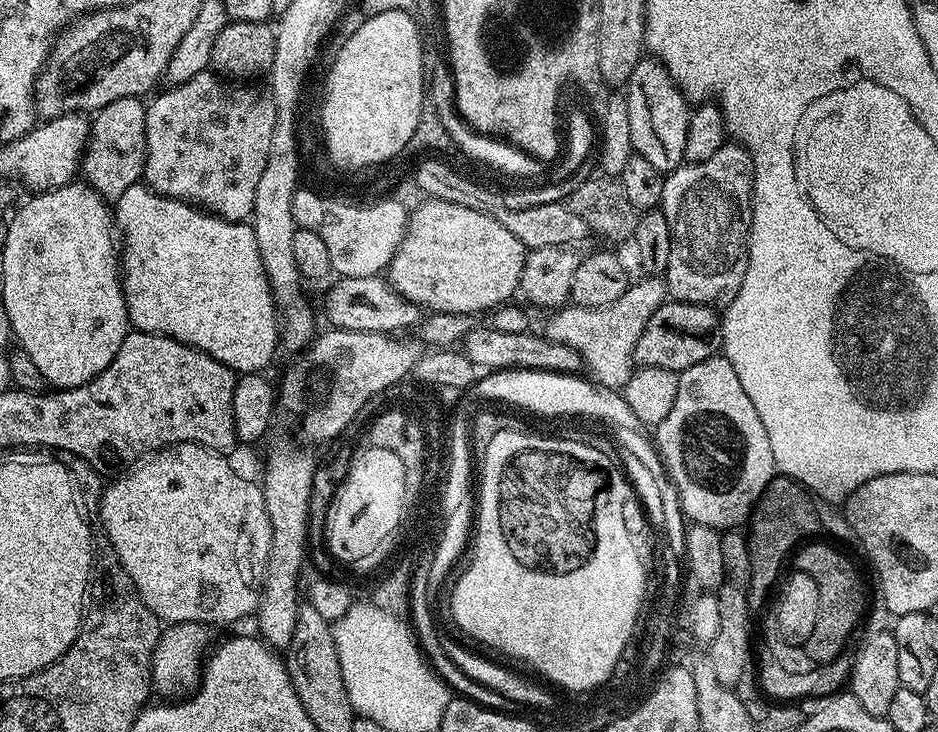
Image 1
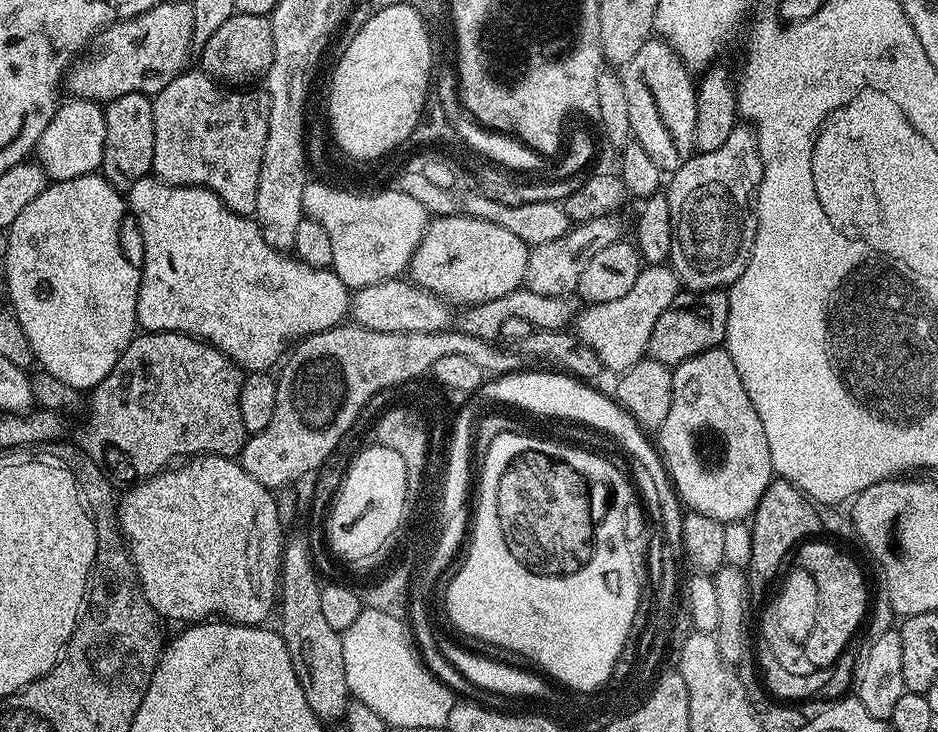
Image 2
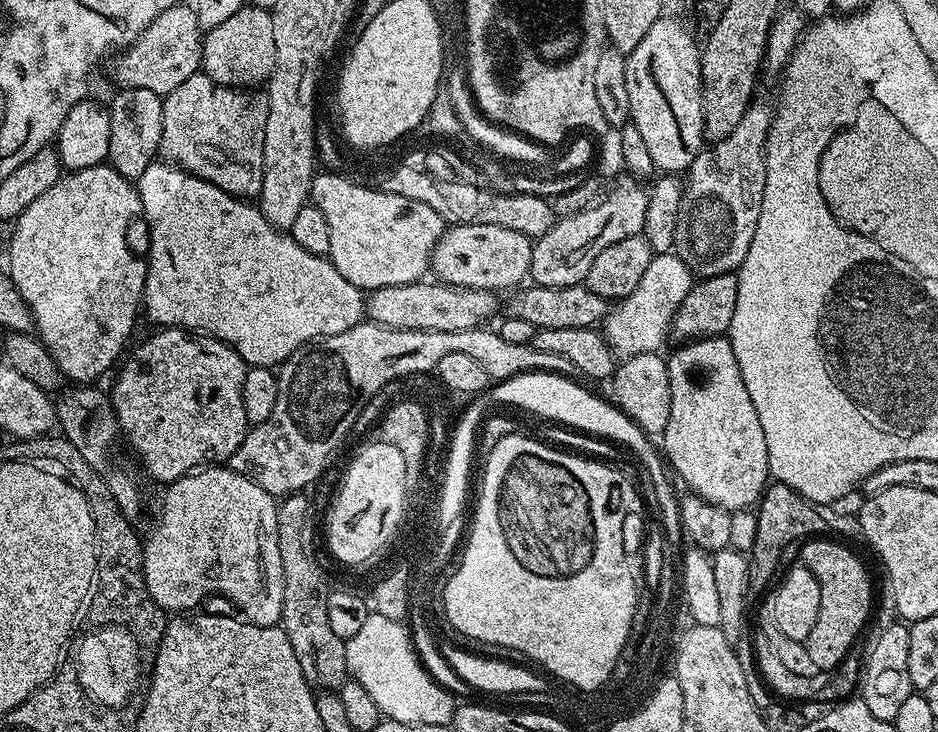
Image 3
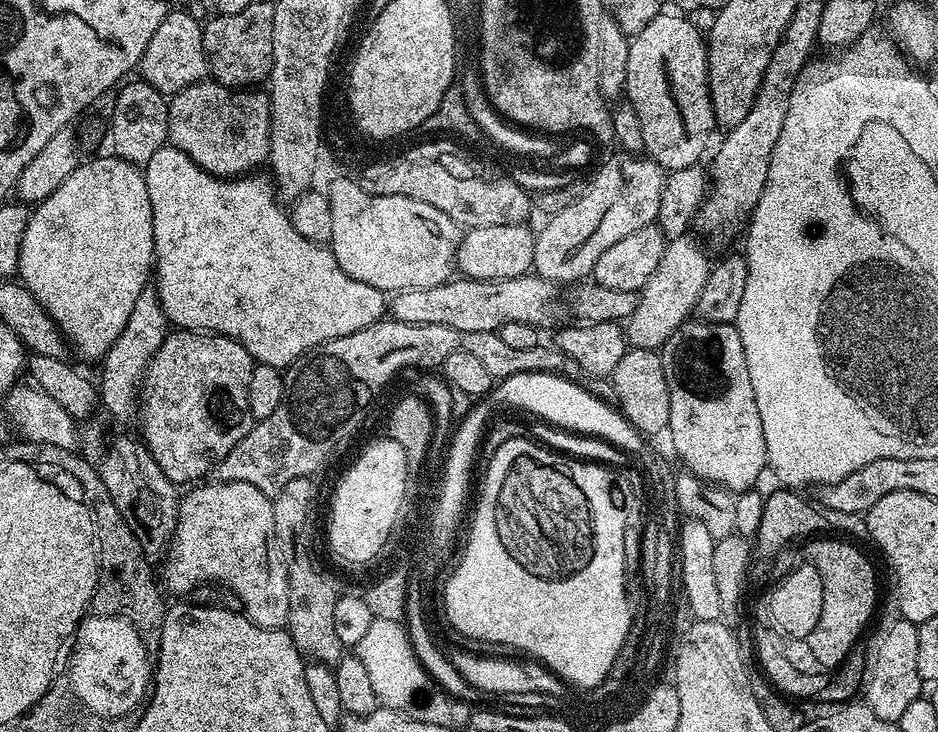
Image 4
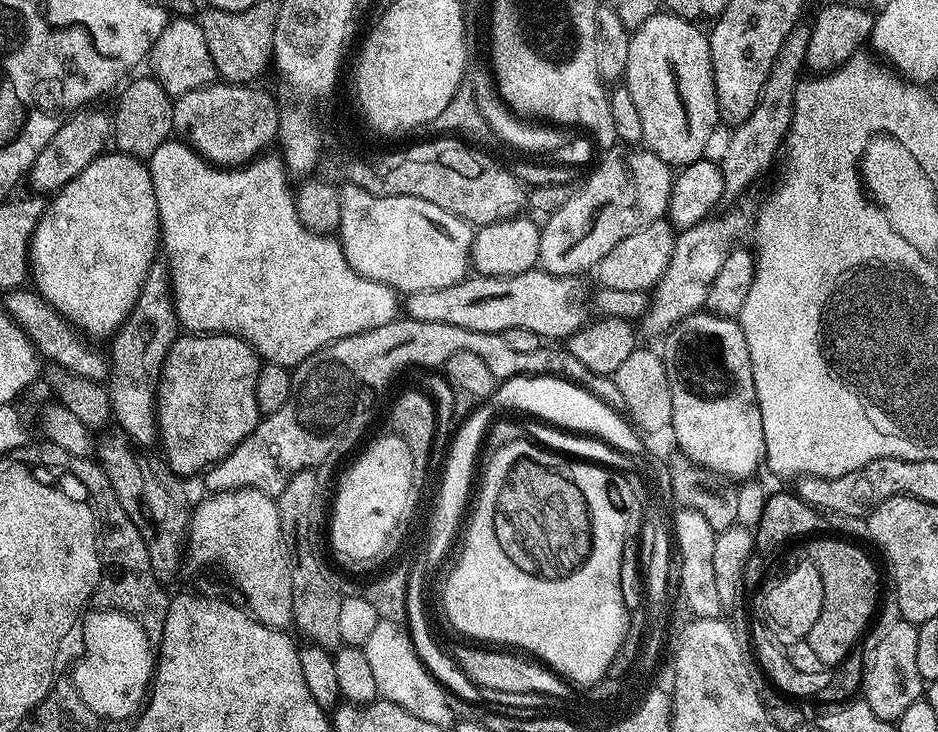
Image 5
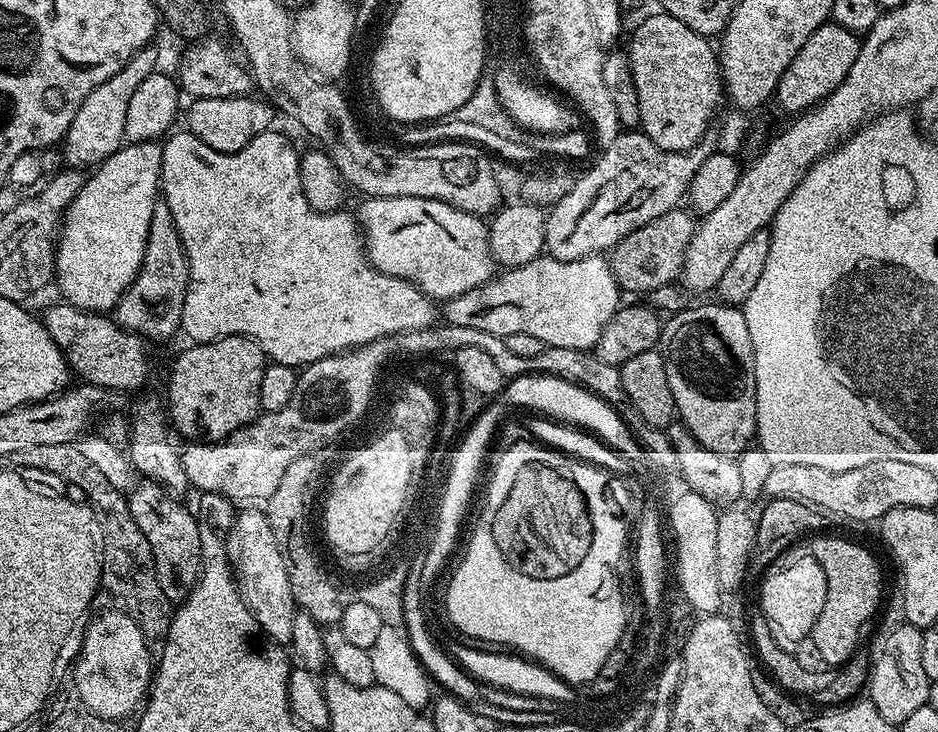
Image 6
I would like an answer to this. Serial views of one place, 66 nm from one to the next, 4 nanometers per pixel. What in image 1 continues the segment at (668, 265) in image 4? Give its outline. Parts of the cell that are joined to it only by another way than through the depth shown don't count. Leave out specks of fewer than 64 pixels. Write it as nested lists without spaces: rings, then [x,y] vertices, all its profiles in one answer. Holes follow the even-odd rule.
[[[644,278],[641,284],[633,283],[622,294],[622,298],[610,302],[610,306],[598,306],[597,308],[578,308],[565,306],[555,309],[548,320],[548,325],[542,328],[543,335],[548,336],[554,342],[562,342],[570,346],[584,360],[584,368],[592,371],[591,375],[597,384],[604,388],[620,390],[628,381],[634,371],[634,346],[638,346],[638,338],[642,336],[642,330],[646,328],[646,322],[650,322],[650,314],[658,310],[666,302],[666,284],[660,278]]]

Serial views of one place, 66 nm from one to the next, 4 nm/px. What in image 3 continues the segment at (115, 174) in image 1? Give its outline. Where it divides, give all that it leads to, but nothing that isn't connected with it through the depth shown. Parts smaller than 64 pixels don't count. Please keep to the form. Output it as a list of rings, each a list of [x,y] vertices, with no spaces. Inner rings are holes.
[[[120,88],[117,93],[112,100],[112,109],[108,112],[108,156],[106,160],[114,170],[118,170],[118,174],[122,174],[122,178],[136,182],[142,174],[146,174],[146,166],[150,166],[157,159],[162,138],[164,102],[158,94],[154,94],[154,90]]]

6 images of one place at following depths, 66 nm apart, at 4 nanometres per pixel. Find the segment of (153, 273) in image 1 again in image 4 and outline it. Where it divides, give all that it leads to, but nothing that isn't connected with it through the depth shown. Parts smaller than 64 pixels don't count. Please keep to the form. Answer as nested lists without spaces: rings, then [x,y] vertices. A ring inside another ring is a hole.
[[[171,146],[160,148],[158,154],[154,154],[154,158],[150,158],[150,162],[146,166],[146,190],[150,190],[150,210],[154,226],[152,237],[156,247],[154,289],[160,298],[161,308],[167,319],[177,329],[229,336],[231,340],[237,340],[251,354],[255,363],[284,370],[304,353],[309,352],[312,348],[317,348],[319,344],[325,344],[326,341],[334,338],[342,338],[346,334],[354,334],[366,326],[377,324],[379,320],[385,319],[386,296],[374,286],[370,286],[366,282],[358,282],[347,276],[342,270],[342,266],[335,260],[331,247],[315,244],[302,238],[302,234],[298,234],[298,230],[294,230],[291,215],[286,211],[285,205],[278,199],[273,181],[267,175],[264,175],[265,177],[260,175],[249,174],[239,178],[211,176],[206,170],[198,167],[185,152]]]

